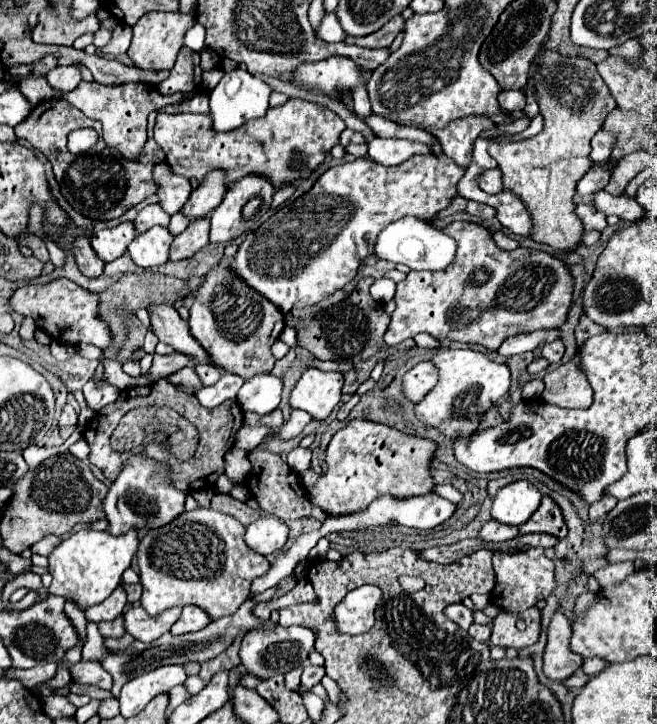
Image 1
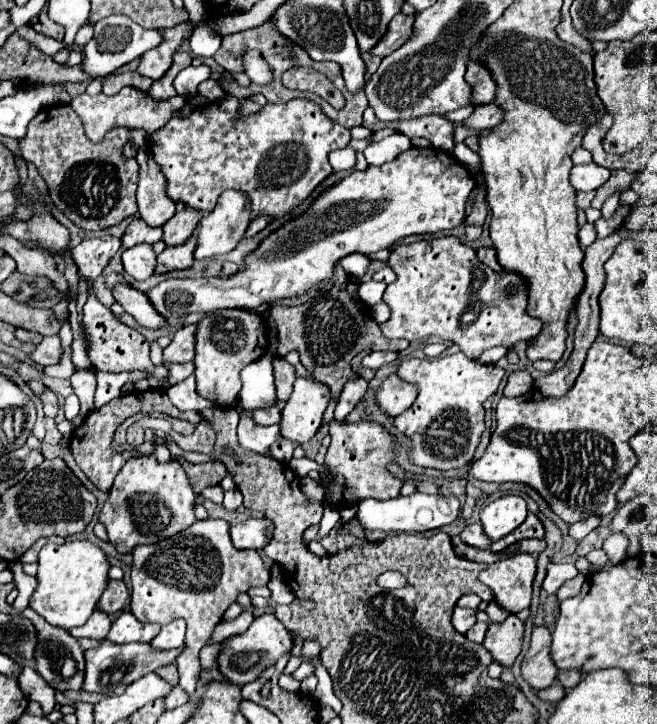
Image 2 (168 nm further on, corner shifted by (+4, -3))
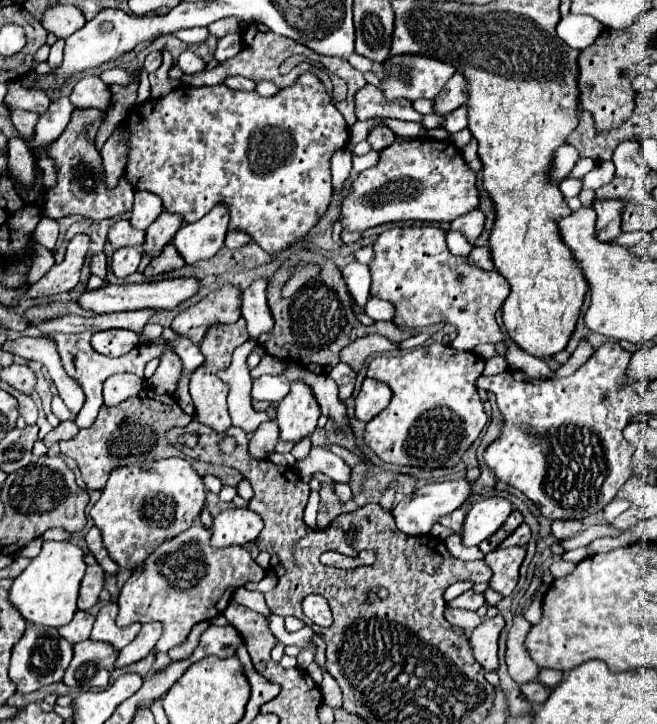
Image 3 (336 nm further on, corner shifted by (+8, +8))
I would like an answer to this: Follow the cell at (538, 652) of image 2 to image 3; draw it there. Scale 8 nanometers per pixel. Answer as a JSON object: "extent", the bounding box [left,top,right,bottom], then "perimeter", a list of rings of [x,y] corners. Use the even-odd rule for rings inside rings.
{"extent":[505,615,539,685],"perimeter":[[[515,615],[513,627],[507,635],[507,653],[505,661],[509,667],[509,675],[521,685],[535,681],[539,675],[539,665],[527,657],[527,649],[523,649],[523,641],[527,637],[527,629],[531,629],[531,623],[523,615]]]}

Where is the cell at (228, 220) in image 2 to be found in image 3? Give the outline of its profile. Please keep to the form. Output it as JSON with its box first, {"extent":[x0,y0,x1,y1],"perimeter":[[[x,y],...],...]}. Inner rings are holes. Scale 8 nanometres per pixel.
{"extent":[173,205,229,263],"perimeter":[[[215,205],[205,217],[195,223],[185,223],[173,237],[173,245],[185,263],[197,263],[213,257],[225,241],[229,231],[229,213],[225,205]]]}

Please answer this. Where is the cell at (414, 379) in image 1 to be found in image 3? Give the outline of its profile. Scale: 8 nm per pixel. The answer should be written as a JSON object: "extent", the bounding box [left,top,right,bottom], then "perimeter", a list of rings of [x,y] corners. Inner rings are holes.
{"extent":[355,377,391,421],"perimeter":[[[367,377],[355,399],[355,415],[361,421],[371,421],[371,417],[379,415],[389,405],[389,401],[391,401],[391,389],[387,389],[383,381],[371,381]]]}

